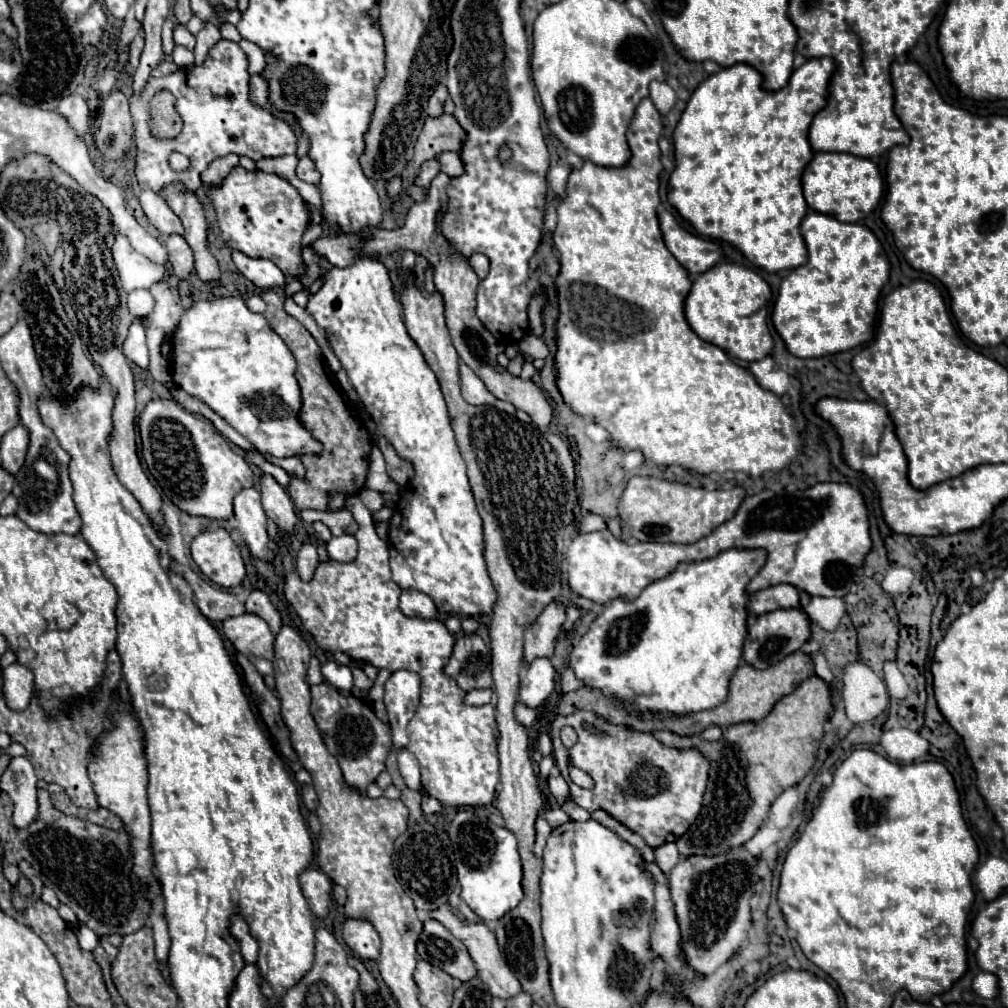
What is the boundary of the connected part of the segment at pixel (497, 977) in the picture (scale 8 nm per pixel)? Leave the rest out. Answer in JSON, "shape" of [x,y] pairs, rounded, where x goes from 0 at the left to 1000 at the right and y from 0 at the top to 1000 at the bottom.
{"shape":[[[444,896],[440,898],[435,898],[433,902],[427,902],[427,910],[437,914],[466,945],[470,957],[472,957],[472,963],[474,963],[474,969],[482,975],[482,979],[486,981],[486,985],[490,989],[498,989],[498,991],[504,991],[504,989],[510,989],[518,983],[514,971],[510,969],[510,965],[506,963],[506,959],[502,957],[502,953],[498,951],[496,947],[496,941],[494,941],[494,936],[492,936],[492,928],[488,926],[488,922],[482,918],[482,916],[466,916],[462,914],[454,904],[450,904]]]}

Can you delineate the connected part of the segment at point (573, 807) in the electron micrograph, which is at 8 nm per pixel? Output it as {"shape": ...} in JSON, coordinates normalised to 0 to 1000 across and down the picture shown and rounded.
{"shape":[[[569,793],[560,795],[556,801],[558,801],[558,805],[563,807],[563,811],[565,811],[567,814],[579,814],[579,813],[585,813],[585,807],[583,807],[581,803],[577,803]]]}

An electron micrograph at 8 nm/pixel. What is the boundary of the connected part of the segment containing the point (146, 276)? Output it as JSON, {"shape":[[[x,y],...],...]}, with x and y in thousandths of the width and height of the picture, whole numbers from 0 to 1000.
{"shape":[[[115,233],[113,235],[113,243],[111,243],[111,255],[113,255],[113,263],[117,267],[119,279],[121,279],[121,287],[125,291],[133,289],[133,287],[149,287],[151,281],[159,279],[165,271],[163,265],[151,261],[149,257],[145,257],[143,253],[139,253],[123,233]]]}

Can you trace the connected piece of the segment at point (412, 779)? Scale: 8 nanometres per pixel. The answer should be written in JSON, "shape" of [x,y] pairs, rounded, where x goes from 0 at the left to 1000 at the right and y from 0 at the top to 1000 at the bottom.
{"shape":[[[397,743],[397,747],[395,747],[395,763],[397,763],[397,769],[399,769],[405,783],[419,785],[417,761],[413,757],[413,751],[405,743]]]}

